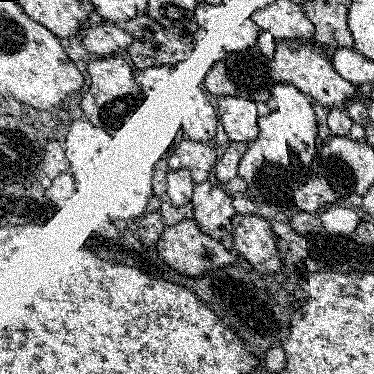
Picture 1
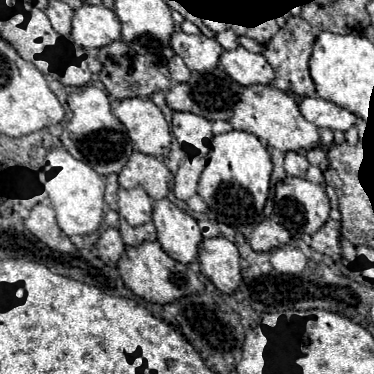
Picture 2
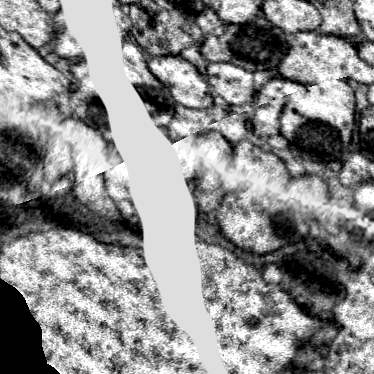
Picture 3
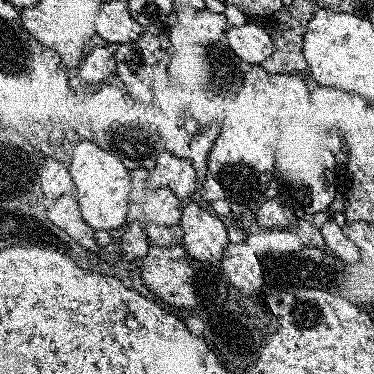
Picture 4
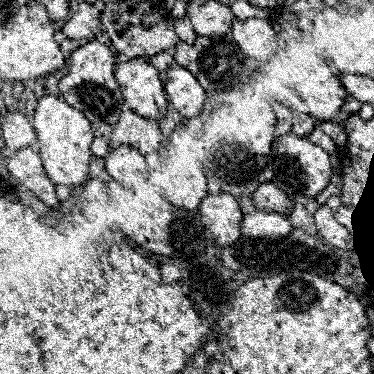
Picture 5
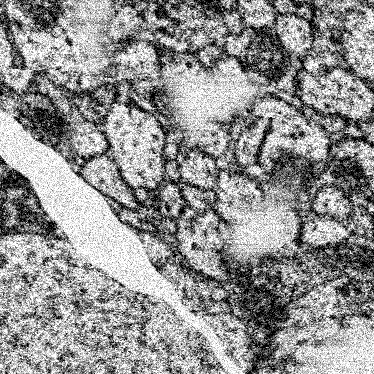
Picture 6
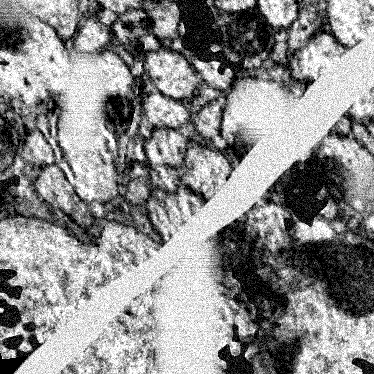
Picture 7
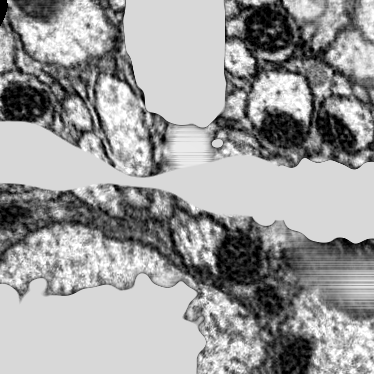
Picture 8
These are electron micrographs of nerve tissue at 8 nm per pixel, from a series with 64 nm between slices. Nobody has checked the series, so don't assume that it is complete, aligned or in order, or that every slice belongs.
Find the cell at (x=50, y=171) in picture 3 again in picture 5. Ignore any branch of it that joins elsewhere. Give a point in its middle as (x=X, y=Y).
(x=18, y=134)

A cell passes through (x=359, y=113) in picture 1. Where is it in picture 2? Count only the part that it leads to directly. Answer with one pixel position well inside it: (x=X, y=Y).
(x=315, y=157)

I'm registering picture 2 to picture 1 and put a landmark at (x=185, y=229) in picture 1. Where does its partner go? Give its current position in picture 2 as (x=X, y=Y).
(x=148, y=250)

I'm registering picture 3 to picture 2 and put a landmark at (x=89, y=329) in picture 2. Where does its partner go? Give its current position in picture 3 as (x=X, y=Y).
(x=141, y=294)

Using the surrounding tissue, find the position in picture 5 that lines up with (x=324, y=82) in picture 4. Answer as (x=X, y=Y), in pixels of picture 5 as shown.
(x=342, y=66)

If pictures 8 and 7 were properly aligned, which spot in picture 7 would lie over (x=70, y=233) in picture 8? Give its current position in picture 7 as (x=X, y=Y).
(x=32, y=230)

